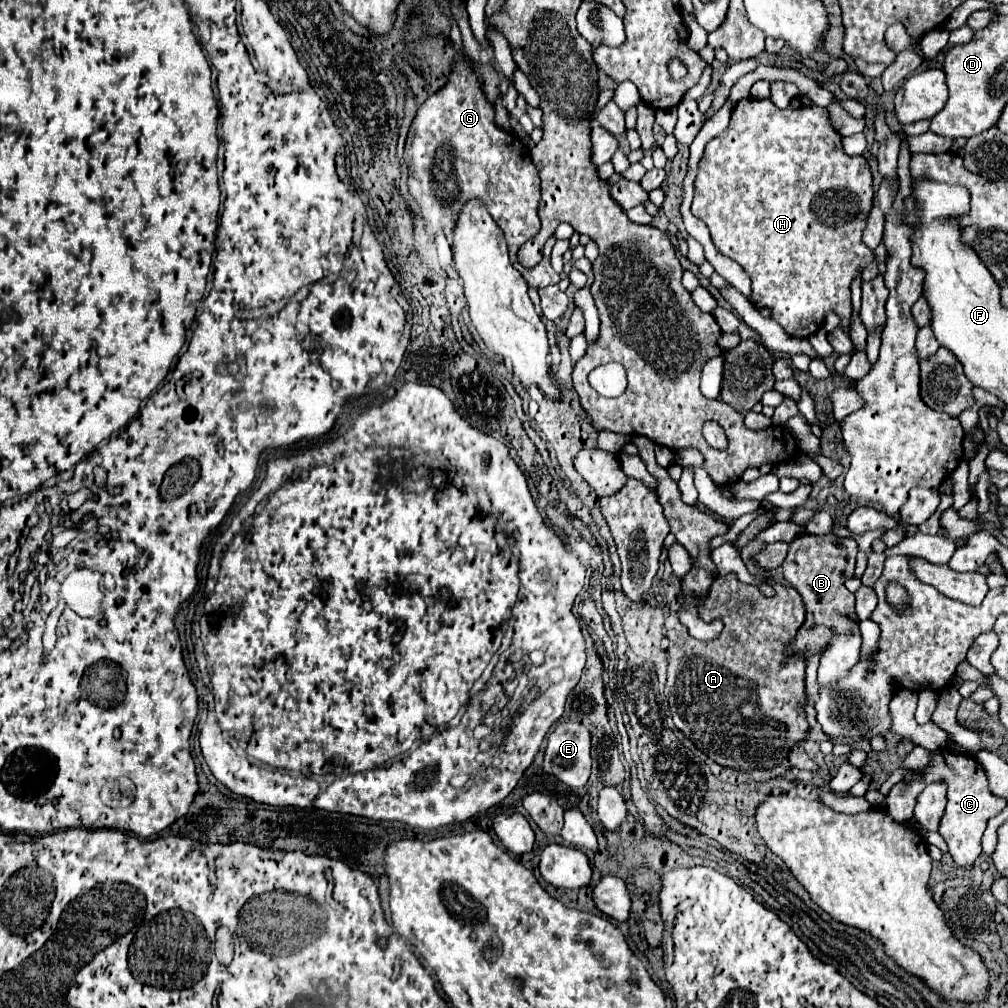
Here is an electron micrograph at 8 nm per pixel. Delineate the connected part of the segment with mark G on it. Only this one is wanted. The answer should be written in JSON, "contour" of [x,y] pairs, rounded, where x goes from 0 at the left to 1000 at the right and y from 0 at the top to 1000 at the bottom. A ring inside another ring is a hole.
{"contour":[[[460,60],[452,62],[444,83],[415,107],[403,137],[401,159],[407,169],[407,192],[415,200],[423,228],[429,236],[433,232],[446,236],[452,214],[462,198],[476,196],[484,204],[488,216],[494,222],[500,222],[508,262],[518,276],[534,288],[556,280],[556,274],[546,264],[546,250],[552,242],[550,234],[544,236],[538,258],[530,266],[520,266],[512,256],[514,246],[536,228],[534,169],[526,159],[526,149],[516,141],[516,137],[496,129],[490,123],[490,107],[486,101],[482,101],[472,73]]]}

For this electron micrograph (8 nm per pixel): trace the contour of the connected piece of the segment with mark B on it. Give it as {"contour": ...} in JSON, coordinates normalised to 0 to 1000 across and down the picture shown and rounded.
{"contour":[[[794,530],[784,538],[782,552],[776,560],[780,577],[790,583],[800,601],[800,617],[792,625],[786,641],[782,645],[794,647],[800,655],[806,647],[817,645],[825,629],[843,629],[851,625],[851,611],[847,607],[847,589],[839,585],[837,577],[847,571],[851,540],[845,534],[831,534],[827,530],[808,532]]]}

